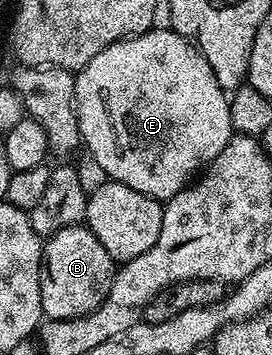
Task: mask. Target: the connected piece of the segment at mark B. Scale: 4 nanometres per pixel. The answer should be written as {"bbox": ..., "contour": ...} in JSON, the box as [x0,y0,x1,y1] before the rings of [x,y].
{"bbox":[41,224,116,319],"contour":[[[83,224],[49,236],[42,249],[41,307],[49,319],[74,319],[94,312],[107,296],[116,270],[115,260],[100,239]]]}

